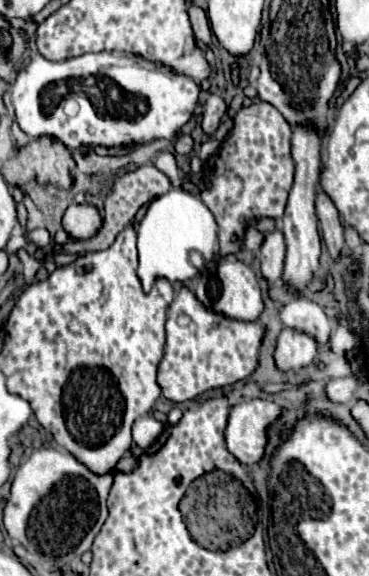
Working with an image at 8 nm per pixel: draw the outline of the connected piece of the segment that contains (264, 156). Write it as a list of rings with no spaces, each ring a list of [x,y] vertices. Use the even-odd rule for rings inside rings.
[[[252,103],[242,107],[234,125],[222,141],[220,149],[206,161],[206,185],[200,189],[204,205],[214,213],[218,223],[220,251],[218,257],[234,255],[240,251],[242,223],[250,225],[254,219],[280,219],[288,201],[288,193],[294,181],[294,159],[288,143],[292,137],[290,123],[270,103]]]

